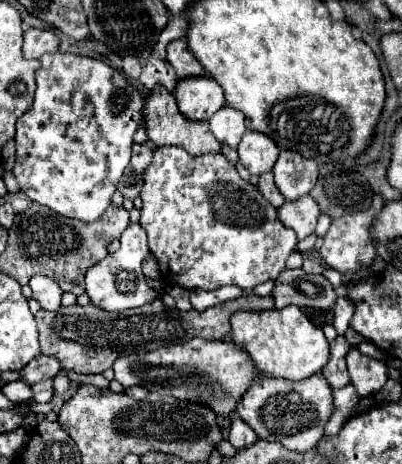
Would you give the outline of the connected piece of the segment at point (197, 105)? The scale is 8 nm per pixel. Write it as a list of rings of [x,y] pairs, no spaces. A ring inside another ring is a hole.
[[[212,76],[182,78],[174,90],[174,98],[188,120],[210,120],[224,106],[222,88]]]

